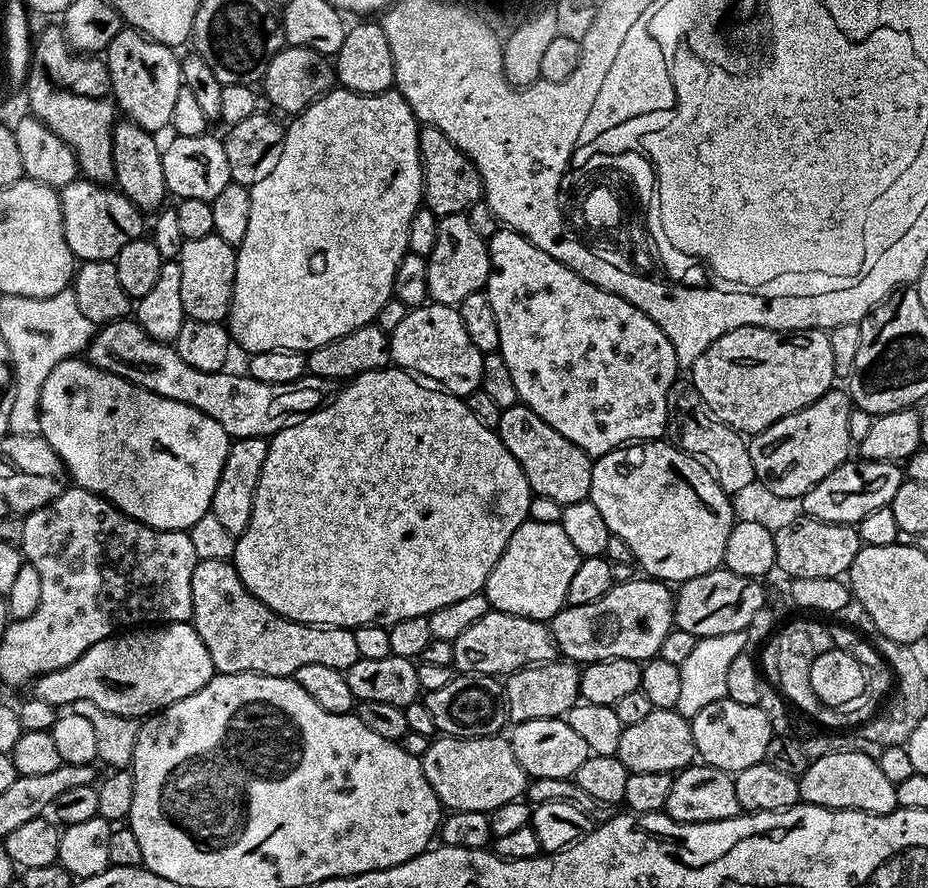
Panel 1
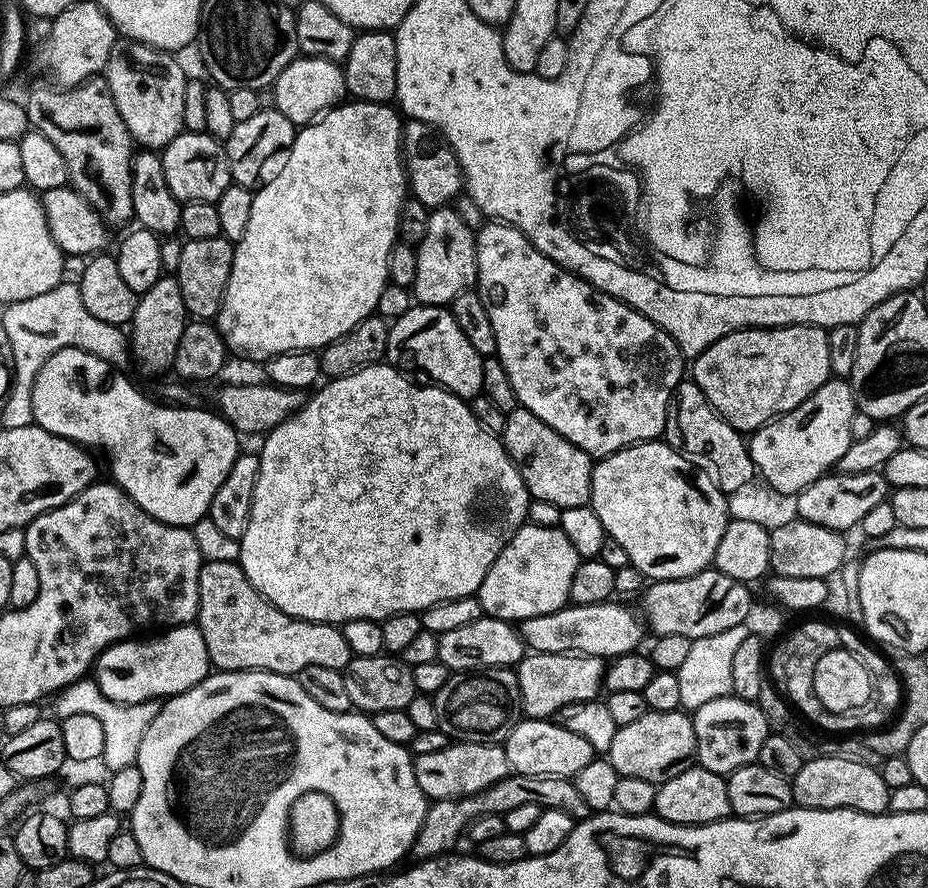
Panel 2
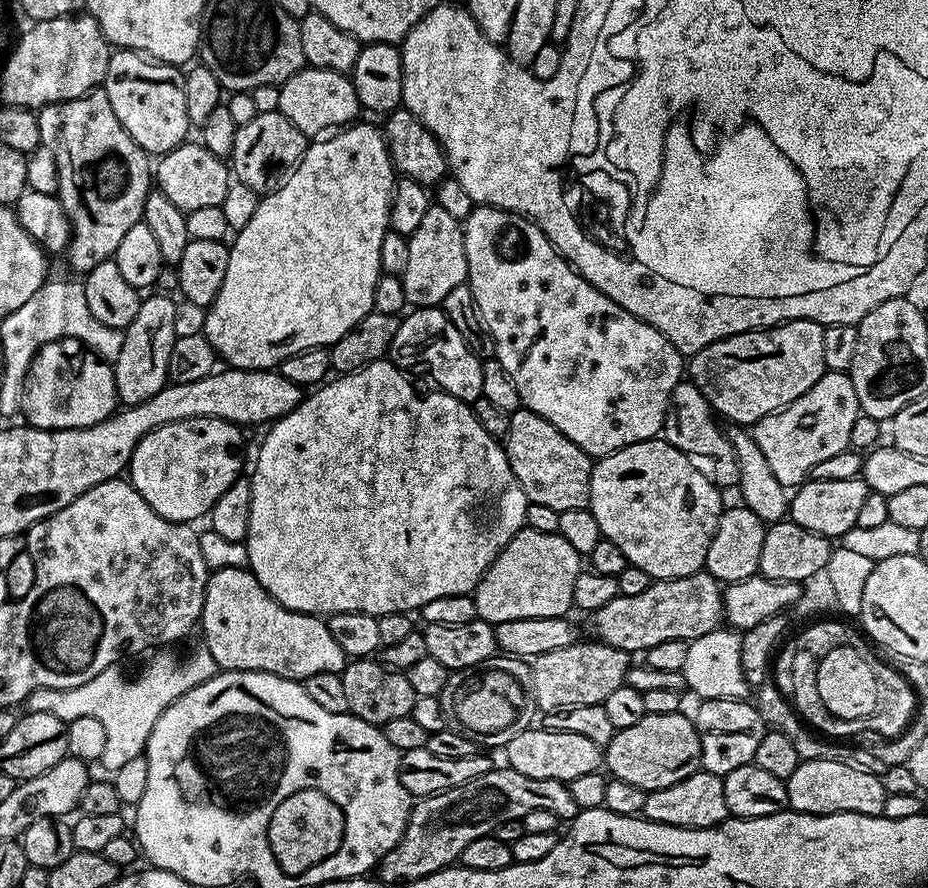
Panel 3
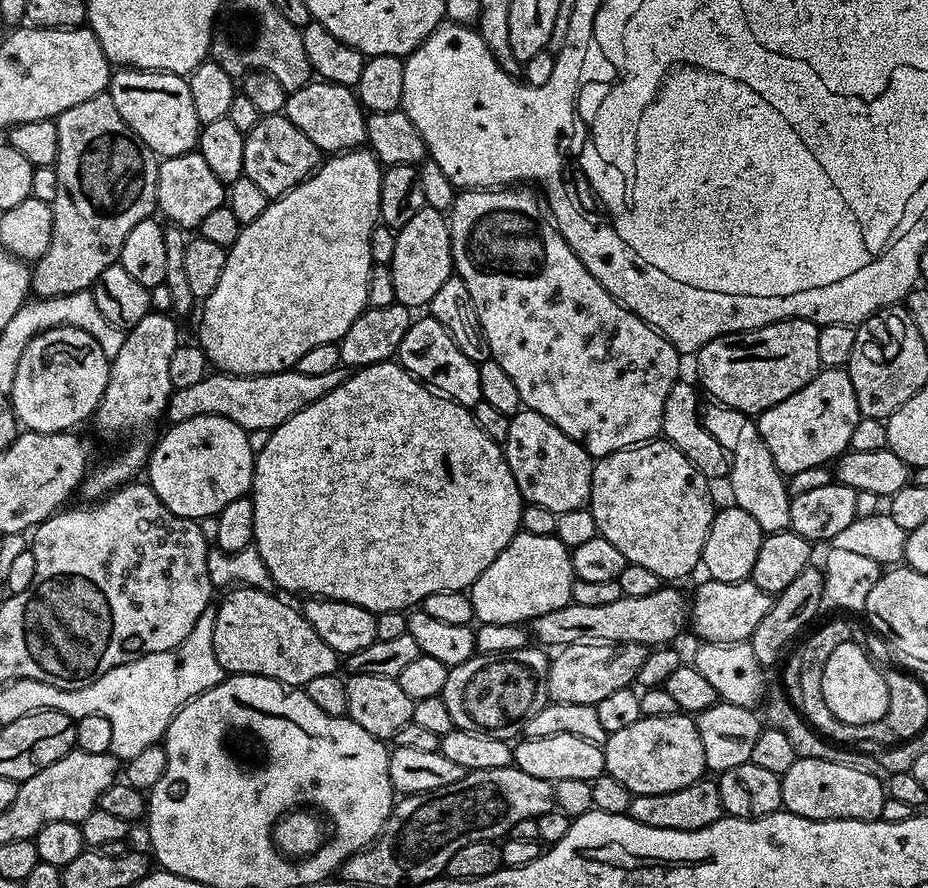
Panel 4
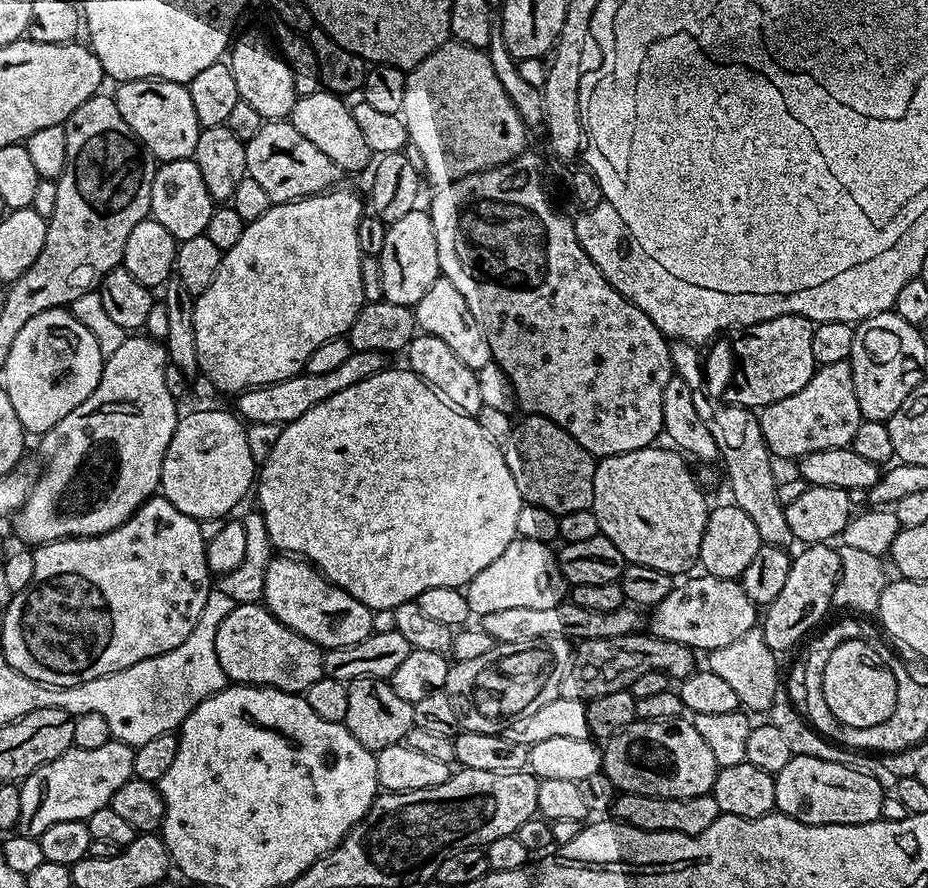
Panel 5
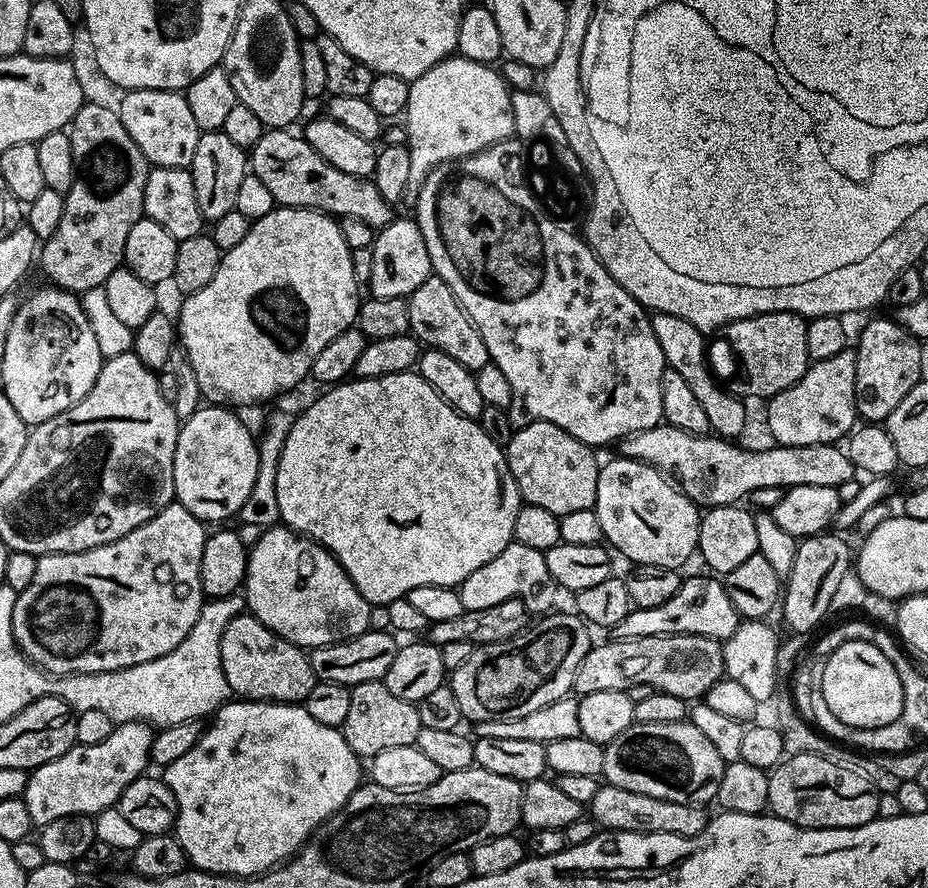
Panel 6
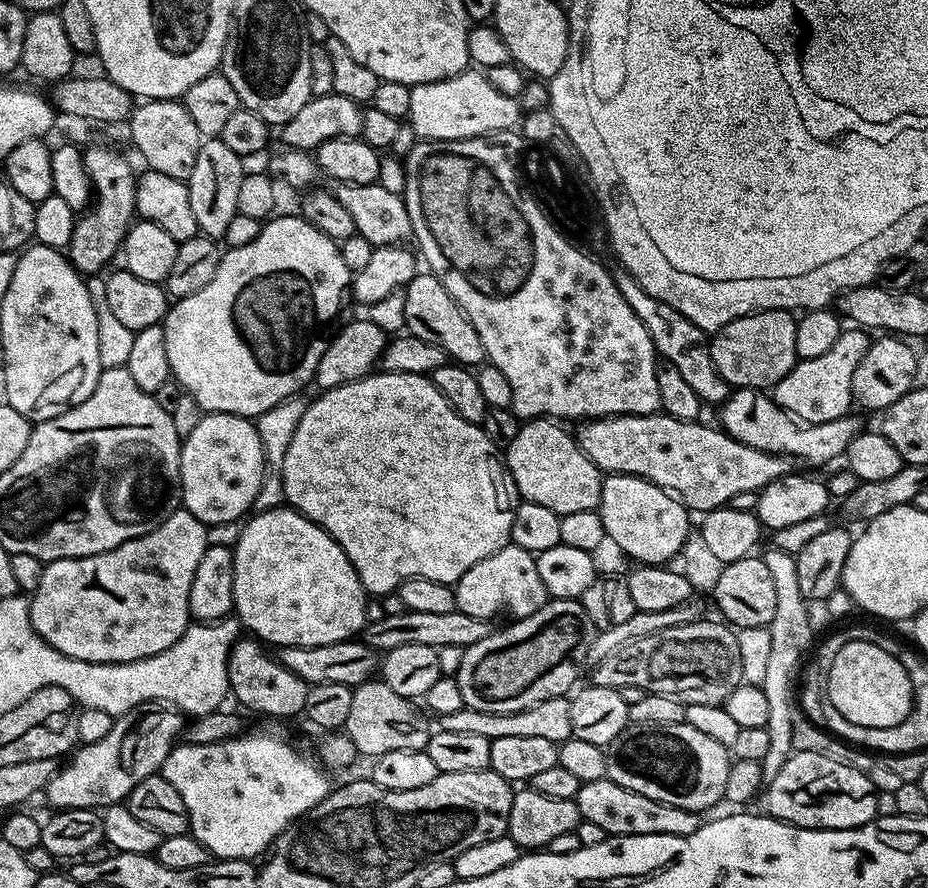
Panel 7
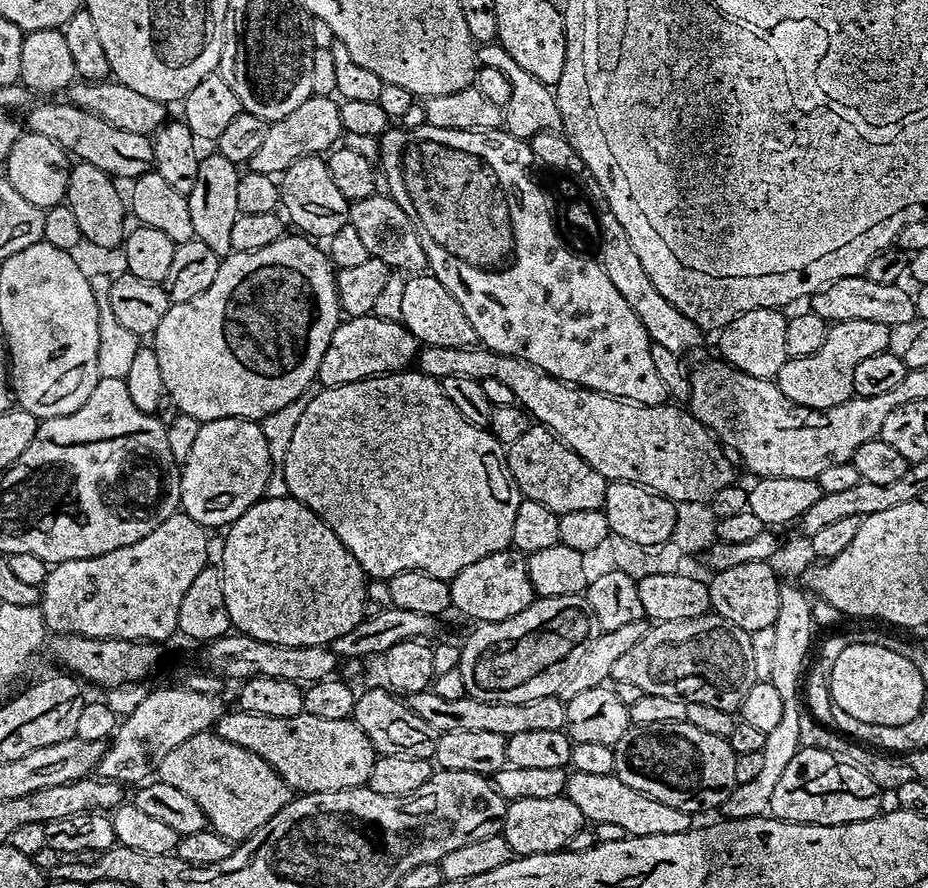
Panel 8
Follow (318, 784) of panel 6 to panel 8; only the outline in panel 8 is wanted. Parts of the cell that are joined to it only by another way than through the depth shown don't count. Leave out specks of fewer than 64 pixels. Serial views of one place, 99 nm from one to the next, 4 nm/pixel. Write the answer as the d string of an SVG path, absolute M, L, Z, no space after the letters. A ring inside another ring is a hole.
M212 730L195 734L170 750L159 766L158 780L189 795L205 812L212 831L231 842L257 835L265 818L290 804L287 782L266 761L234 742L226 742Z

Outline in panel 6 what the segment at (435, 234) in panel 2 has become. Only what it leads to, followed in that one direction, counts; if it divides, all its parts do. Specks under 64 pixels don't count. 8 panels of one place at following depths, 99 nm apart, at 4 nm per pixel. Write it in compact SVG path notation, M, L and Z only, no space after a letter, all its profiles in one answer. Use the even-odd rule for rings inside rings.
M393 219L392 223L379 229L375 233L371 250L373 261L371 263L370 278L366 283L367 291L374 298L407 298L426 282L428 276L433 275L430 262L430 240L412 220Z

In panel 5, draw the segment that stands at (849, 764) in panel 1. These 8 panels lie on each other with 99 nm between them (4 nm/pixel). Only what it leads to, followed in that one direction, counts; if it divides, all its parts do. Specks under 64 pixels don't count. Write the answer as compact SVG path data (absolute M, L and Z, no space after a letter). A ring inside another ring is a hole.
M793 756L780 772L775 773L774 798L775 811L781 816L789 816L803 824L869 824L881 819L880 811L886 790L874 782L858 768L850 768L846 763L826 762L822 758Z

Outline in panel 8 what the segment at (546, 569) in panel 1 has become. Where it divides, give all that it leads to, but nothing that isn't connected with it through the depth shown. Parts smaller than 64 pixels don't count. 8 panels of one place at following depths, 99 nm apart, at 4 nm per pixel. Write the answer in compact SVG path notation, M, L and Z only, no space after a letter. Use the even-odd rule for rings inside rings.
M512 550L486 554L486 558L470 562L466 570L452 577L448 589L452 608L465 612L468 616L480 616L476 618L495 617L498 620L505 620L526 610L526 606L530 606L534 599L532 583L528 577L528 565Z

